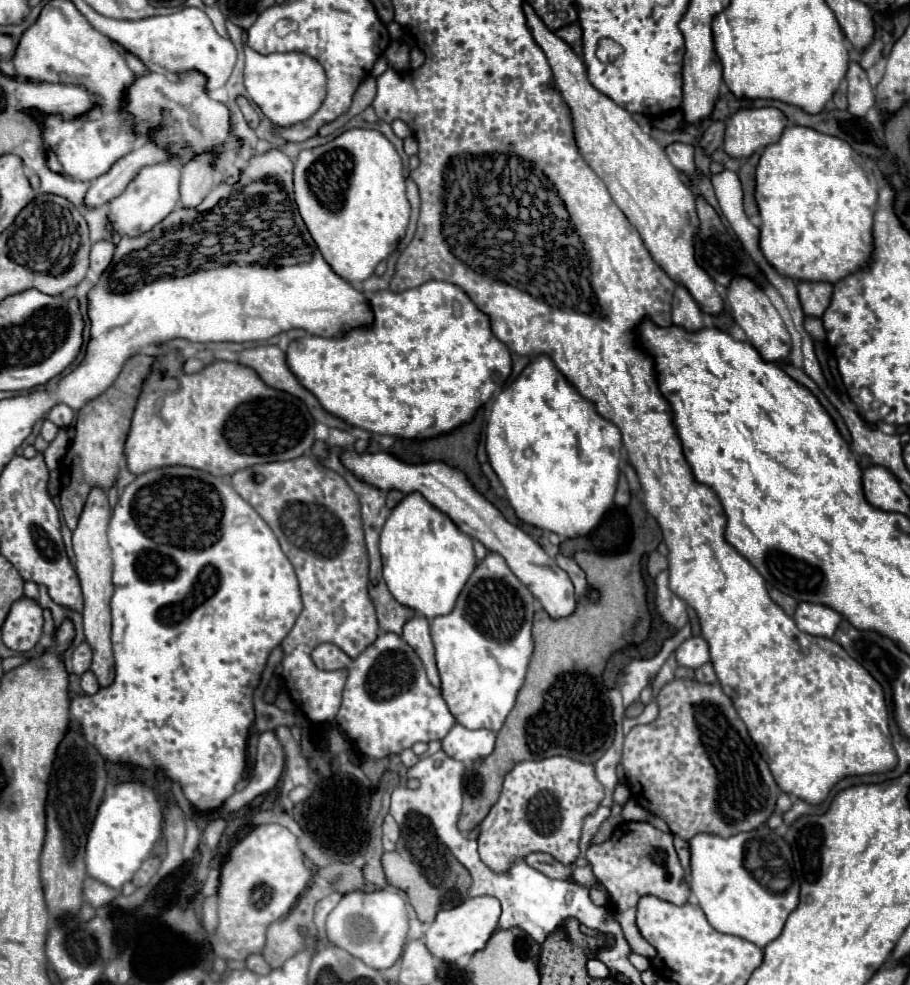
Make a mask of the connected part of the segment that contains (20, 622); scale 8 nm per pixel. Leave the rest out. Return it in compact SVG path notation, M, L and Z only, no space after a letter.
M29 597L17 599L1 627L1 633L7 647L15 651L33 649L43 633L43 607Z

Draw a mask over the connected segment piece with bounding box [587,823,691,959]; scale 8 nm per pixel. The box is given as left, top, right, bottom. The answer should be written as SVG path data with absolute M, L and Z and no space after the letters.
M623 823L623 827L619 827L609 841L591 845L587 859L593 865L593 873L599 883L603 883L609 891L613 917L621 923L625 939L629 941L633 953L653 959L657 951L639 935L639 929L635 927L637 901L643 895L655 895L663 901L685 905L691 893L689 883L685 881L685 871L673 847L673 835L655 829L651 823Z

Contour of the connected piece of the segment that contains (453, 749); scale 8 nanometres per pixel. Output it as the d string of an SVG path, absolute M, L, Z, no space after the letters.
M453 725L451 731L441 739L443 751L457 761L475 761L487 757L495 747L495 733L487 729L465 729L463 725Z

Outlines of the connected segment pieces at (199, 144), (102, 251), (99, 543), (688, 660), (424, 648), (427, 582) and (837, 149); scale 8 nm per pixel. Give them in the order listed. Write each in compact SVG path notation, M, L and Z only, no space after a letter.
M191 71L181 75L179 83L169 81L161 73L149 73L137 77L137 81L129 87L127 97L129 105L127 111L135 115L135 133L137 135L149 135L157 145L169 149L175 159L181 163L187 163L191 157L203 151L219 149L219 159L215 163L215 169L225 175L229 183L235 183L239 179L239 169L235 165L237 149L241 143L229 133L229 109L227 105L213 101L205 91L205 75Z
M103 239L103 241L97 241L93 247L91 247L91 269L101 275L111 259L113 259L113 251L115 251L115 245L111 239Z
M93 487L81 511L77 529L73 531L73 551L77 557L75 569L79 575L83 599L85 599L85 609L83 609L85 637L93 649L91 671L99 679L101 687L109 687L115 677L115 663L113 663L113 651L111 651L111 611L109 611L109 601L113 595L113 583L111 583L113 561L111 561L111 551L107 541L109 519L111 519L111 507L107 501L107 493L99 487Z
M691 637L679 645L679 649L675 651L675 659L683 667L699 669L699 665L705 665L709 661L709 645L703 637Z
M421 615L411 617L411 621L407 621L407 625L403 625L401 637L417 651L417 655L425 663L429 681L439 687L439 673L435 667L435 653L433 653L433 643L431 643L431 635L429 635L429 621Z
M409 493L395 505L381 531L383 579L393 597L427 619L447 615L477 565L473 539L421 493Z
M801 125L787 127L777 143L763 149L757 165L755 191L759 215L763 219L761 251L779 273L797 281L835 283L867 263L873 249L871 227L880 188L872 165L870 160L853 151L847 141Z

